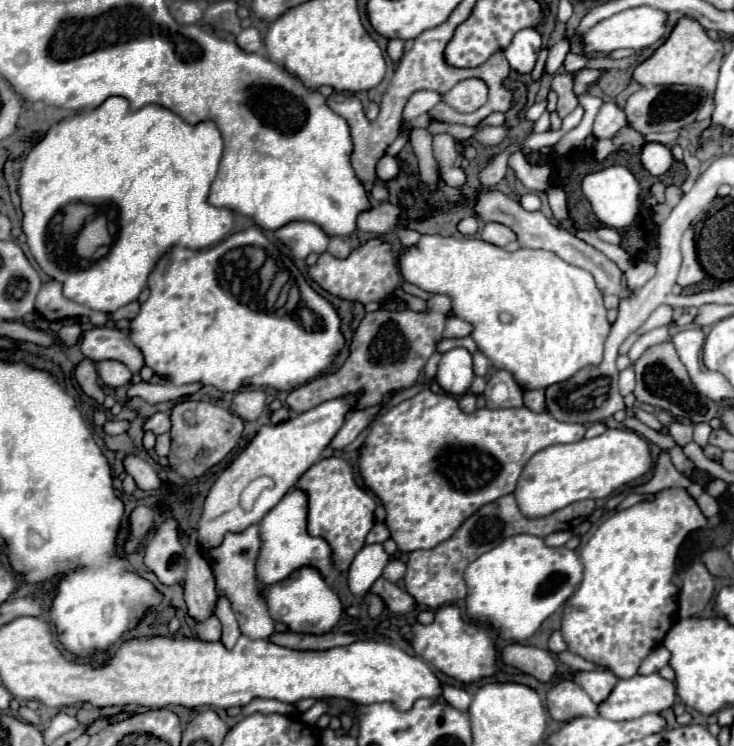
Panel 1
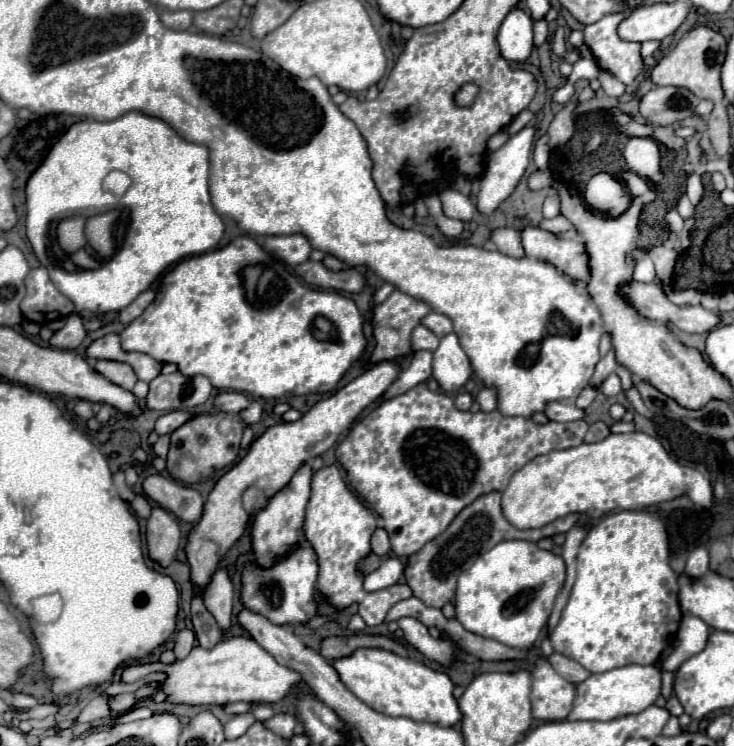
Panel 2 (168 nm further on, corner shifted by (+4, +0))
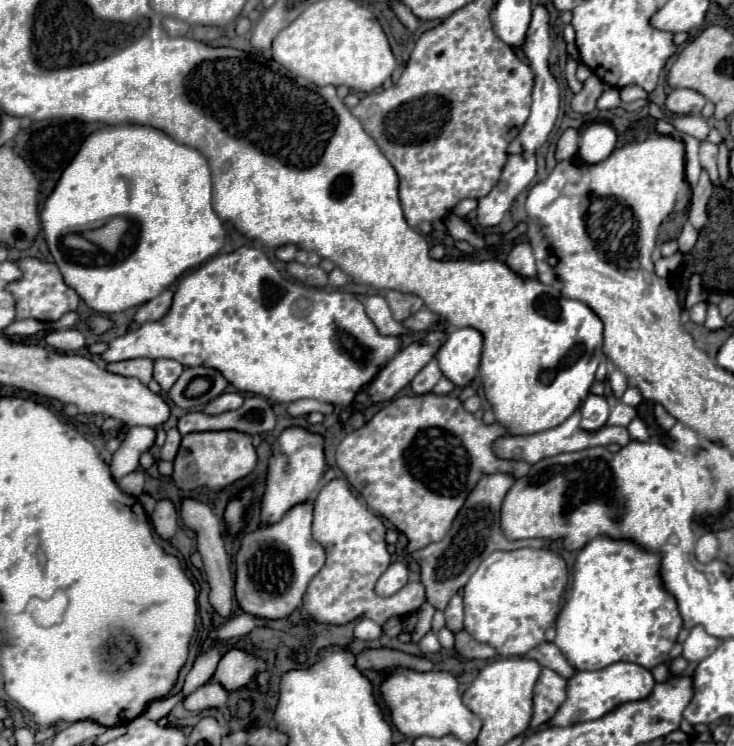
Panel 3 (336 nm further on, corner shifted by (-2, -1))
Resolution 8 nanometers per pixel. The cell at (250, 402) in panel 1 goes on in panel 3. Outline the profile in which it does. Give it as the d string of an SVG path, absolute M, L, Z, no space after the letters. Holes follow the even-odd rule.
M221 393L219 397L215 397L215 401L209 401L205 405L203 413L207 413L207 415L219 415L223 411L239 409L239 405L243 405L243 395L241 393Z

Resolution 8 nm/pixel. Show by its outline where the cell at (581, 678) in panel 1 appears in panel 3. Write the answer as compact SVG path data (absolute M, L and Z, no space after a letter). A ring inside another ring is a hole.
M543 641L537 647L533 647L525 657L539 661L541 667L553 669L553 671L557 671L565 679L575 673L575 669L571 669L571 665L567 665L567 659L559 653L559 649L553 643L549 643L549 641Z

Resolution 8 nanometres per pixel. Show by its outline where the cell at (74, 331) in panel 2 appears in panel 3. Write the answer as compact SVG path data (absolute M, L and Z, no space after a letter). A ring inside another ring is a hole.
M73 329L49 333L49 335L45 337L45 341L47 341L53 349L59 349L59 351L77 351L77 349L81 349L81 347L85 345L83 333L73 331Z

